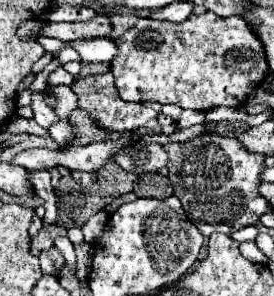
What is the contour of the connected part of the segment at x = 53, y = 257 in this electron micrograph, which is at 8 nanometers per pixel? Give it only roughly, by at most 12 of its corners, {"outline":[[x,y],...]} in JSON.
{"outline":[[50,248],[41,252],[44,274],[60,276],[64,256]]}

